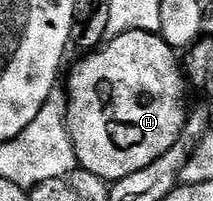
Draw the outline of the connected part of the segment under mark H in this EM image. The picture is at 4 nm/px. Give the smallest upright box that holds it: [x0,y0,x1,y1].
[65,30,189,184]

